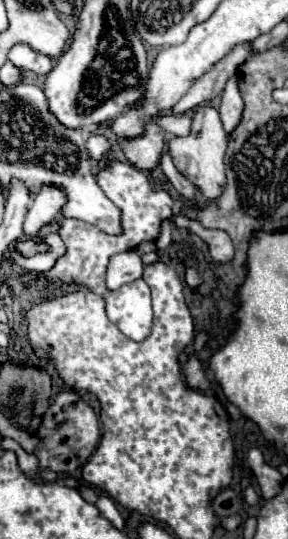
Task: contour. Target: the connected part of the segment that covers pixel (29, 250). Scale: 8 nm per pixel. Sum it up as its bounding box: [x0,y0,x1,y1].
[16,239,48,255]

